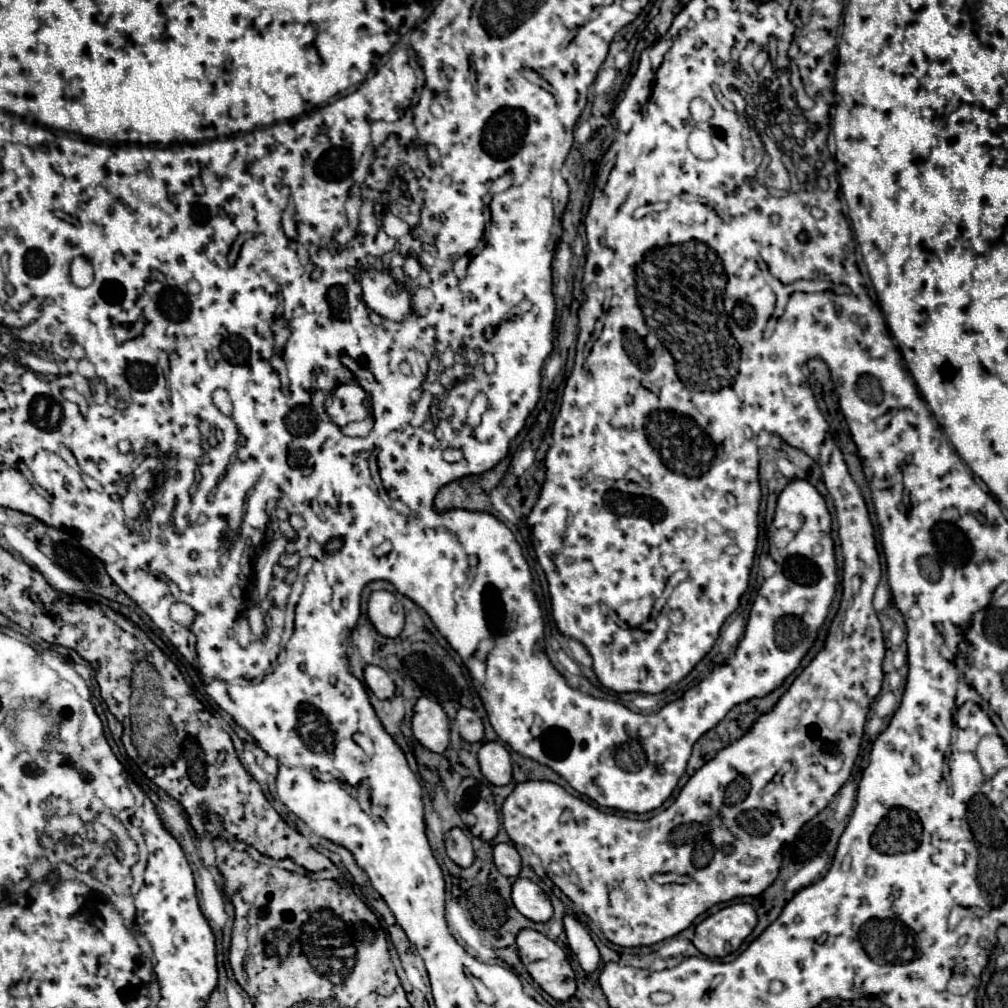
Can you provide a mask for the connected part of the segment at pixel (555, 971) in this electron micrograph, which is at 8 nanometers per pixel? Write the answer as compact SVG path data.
M521 930L517 936L517 948L519 948L519 958L525 964L527 972L549 996L553 996L557 1002L567 1002L575 994L577 984L573 968L567 960L567 954L553 940L549 940L537 930Z

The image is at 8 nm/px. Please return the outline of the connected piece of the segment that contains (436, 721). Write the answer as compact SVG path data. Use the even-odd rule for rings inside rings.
M419 698L413 708L413 736L431 752L445 752L449 746L449 726L445 710L429 698Z

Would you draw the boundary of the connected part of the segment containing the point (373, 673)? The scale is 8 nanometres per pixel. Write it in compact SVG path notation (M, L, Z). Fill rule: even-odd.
M367 666L365 672L365 682L367 686L371 688L371 692L377 696L377 698L391 698L395 694L395 684L391 680L391 676L379 668L379 666Z

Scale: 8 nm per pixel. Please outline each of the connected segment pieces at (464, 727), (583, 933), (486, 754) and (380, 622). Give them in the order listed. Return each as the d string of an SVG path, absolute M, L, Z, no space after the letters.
M461 708L457 712L455 720L459 724L459 734L465 742L481 742L483 740L483 722L473 710Z
M565 916L565 932L569 938L569 946L575 952L581 968L591 974L599 968L599 950L595 946L595 942L591 940L591 936L587 934L587 930L571 916Z
M485 742L479 750L481 774L495 786L505 786L511 782L511 758L509 752L499 742Z
M377 590L369 596L367 616L381 636L395 638L403 630L403 604L397 602L395 594L387 590Z

